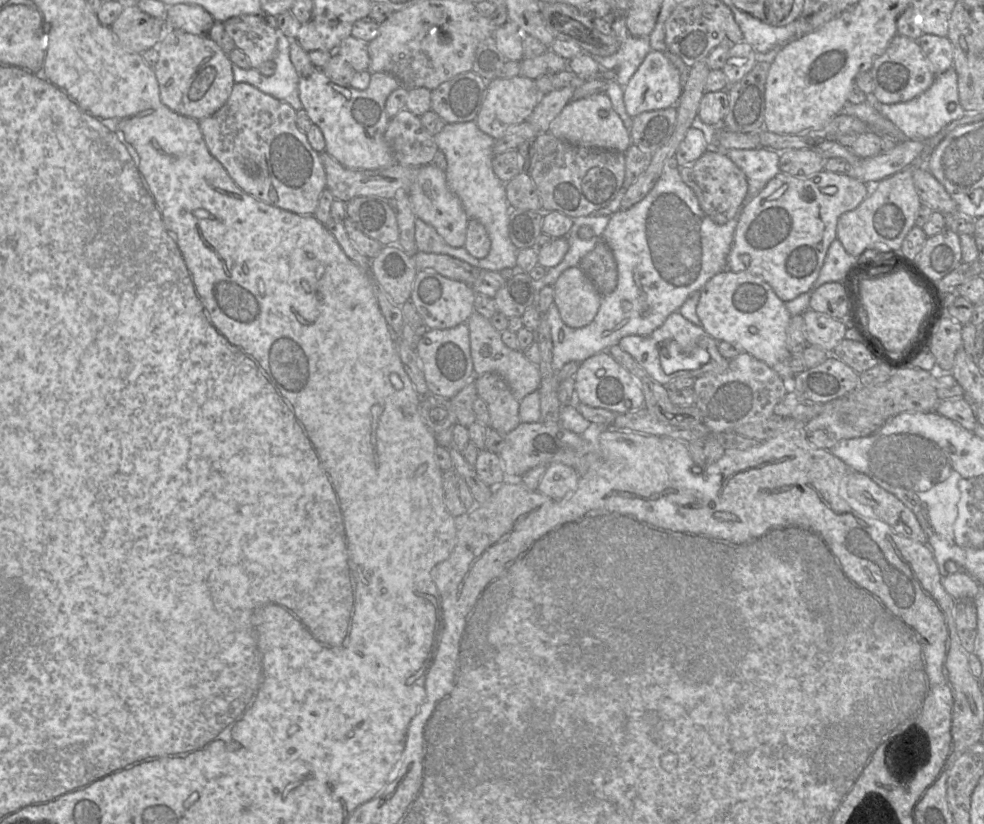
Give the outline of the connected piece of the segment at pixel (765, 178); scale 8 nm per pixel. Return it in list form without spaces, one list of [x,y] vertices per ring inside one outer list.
[[[763,147],[722,151],[726,152],[747,178],[746,200],[754,198],[780,172],[780,152]]]

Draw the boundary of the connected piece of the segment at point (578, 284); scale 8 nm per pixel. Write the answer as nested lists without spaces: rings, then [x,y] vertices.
[[[570,267],[562,272],[553,288],[554,303],[567,326],[581,328],[593,321],[602,295],[580,267]]]

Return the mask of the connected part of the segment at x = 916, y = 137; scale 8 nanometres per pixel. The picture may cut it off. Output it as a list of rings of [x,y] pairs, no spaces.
[[[953,67],[937,75],[930,88],[914,99],[894,104],[875,102],[875,108],[882,116],[890,120],[906,139],[914,141],[925,141],[932,138],[946,125],[966,114],[959,101],[958,78]]]

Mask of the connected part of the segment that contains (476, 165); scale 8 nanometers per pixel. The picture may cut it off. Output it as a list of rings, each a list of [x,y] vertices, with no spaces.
[[[475,121],[446,123],[435,137],[438,149],[447,160],[446,180],[449,189],[456,194],[469,219],[480,222],[486,229],[491,241],[489,254],[483,259],[471,256],[465,247],[454,248],[448,245],[435,228],[423,220],[415,220],[415,242],[418,251],[435,254],[446,254],[476,267],[479,270],[500,272],[503,269],[517,268],[518,249],[509,237],[510,204],[506,194],[506,184],[494,173],[494,140],[482,132]]]

